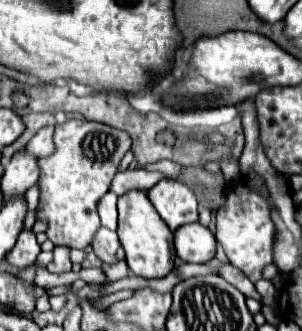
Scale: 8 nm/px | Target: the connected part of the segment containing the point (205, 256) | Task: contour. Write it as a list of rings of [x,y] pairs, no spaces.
[[[199,222],[175,230],[175,252],[183,262],[205,264],[215,256],[215,236]]]

